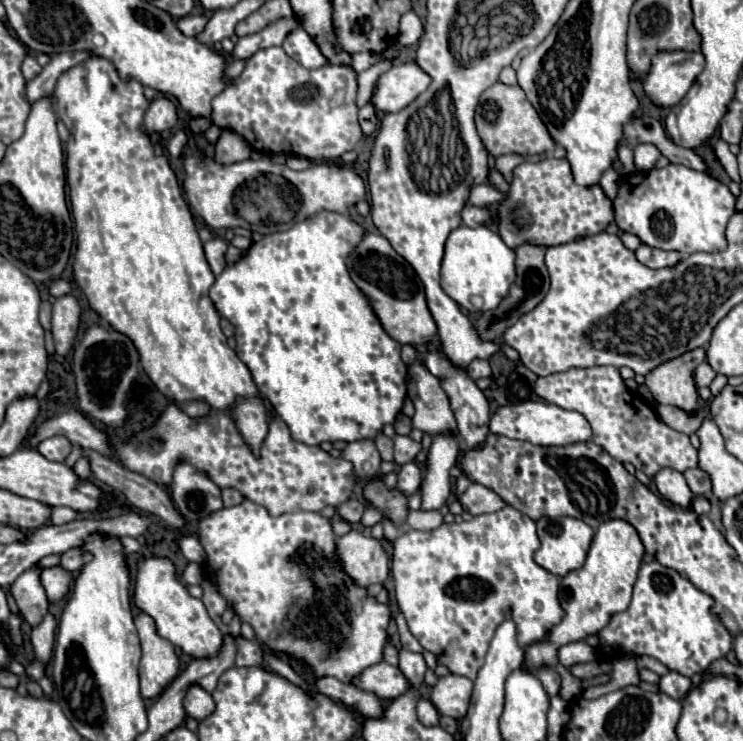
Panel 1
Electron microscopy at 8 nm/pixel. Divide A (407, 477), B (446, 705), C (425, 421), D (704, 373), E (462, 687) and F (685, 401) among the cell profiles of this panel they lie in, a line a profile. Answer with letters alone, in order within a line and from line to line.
A
B E
C
D
F

